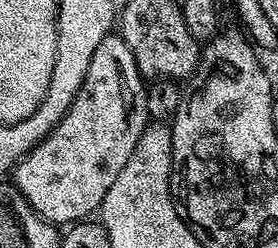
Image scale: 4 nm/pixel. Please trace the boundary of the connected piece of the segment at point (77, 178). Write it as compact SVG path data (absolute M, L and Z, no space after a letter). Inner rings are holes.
M116 31L108 33L94 50L94 59L90 59L86 79L82 79L82 87L78 87L78 95L74 103L70 103L70 111L66 111L54 131L50 131L50 135L36 144L16 165L16 190L27 199L32 210L51 225L68 227L77 221L91 218L99 210L102 199L106 199L106 191L110 191L122 167L126 167L134 147L138 147L142 131L149 124L145 78L141 77L138 63L134 63L134 55L130 47L126 47L124 38Z

